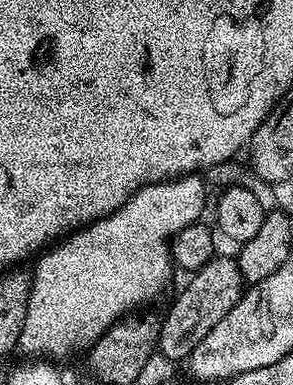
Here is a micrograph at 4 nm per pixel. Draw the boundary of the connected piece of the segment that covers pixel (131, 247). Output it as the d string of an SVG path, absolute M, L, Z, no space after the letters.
M200 173L183 174L183 175L181 175L180 178L168 178L166 180L166 182L153 182L150 184L150 186L140 186L140 188L138 188L137 191L135 191L135 193L132 194L132 196L129 197L127 199L127 201L125 201L120 206L120 208L118 208L118 210L114 212L114 214L108 214L108 216L106 216L105 218L99 219L98 222L90 222L90 223L74 230L72 234L60 239L60 241L58 241L56 243L56 245L54 245L52 247L52 249L50 249L48 252L45 252L45 253L50 252L50 254L42 253L40 255L40 257L38 257L36 259L36 262L38 261L37 268L34 271L32 270L32 272L31 272L31 281L29 284L29 299L27 300L27 320L23 320L23 332L21 333L21 335L19 336L19 340L17 341L20 353L23 352L25 354L29 354L29 355L25 355L25 356L49 356L49 355L45 355L45 354L54 354L54 356L57 358L65 358L68 356L69 353L72 352L74 344L77 346L85 346L84 348L92 347L93 344L97 341L97 339L102 338L103 335L105 333L107 333L107 331L110 330L111 327L113 327L116 322L121 321L121 319L126 317L126 315L128 315L130 312L136 311L136 310L133 310L136 308L136 306L141 306L144 304L144 302L155 301L156 298L159 297L160 294L163 293L165 290L165 278L171 277L173 274L173 270L175 271L175 259L171 253L171 243L172 243L173 239L176 238L176 236L179 232L183 232L183 230L185 228L187 228L188 226L194 225L194 223L196 223L198 221L198 219L200 219L197 217L199 217L200 214L203 213L205 210L205 182L201 178L204 178L204 177L202 177L202 175Z

